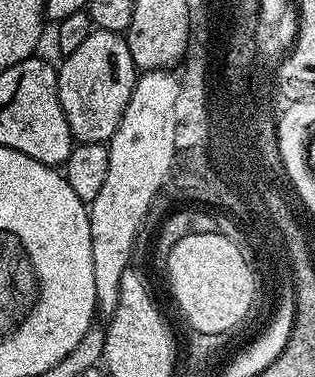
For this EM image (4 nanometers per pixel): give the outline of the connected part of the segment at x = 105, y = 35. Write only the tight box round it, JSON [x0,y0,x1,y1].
[58,30,137,143]

